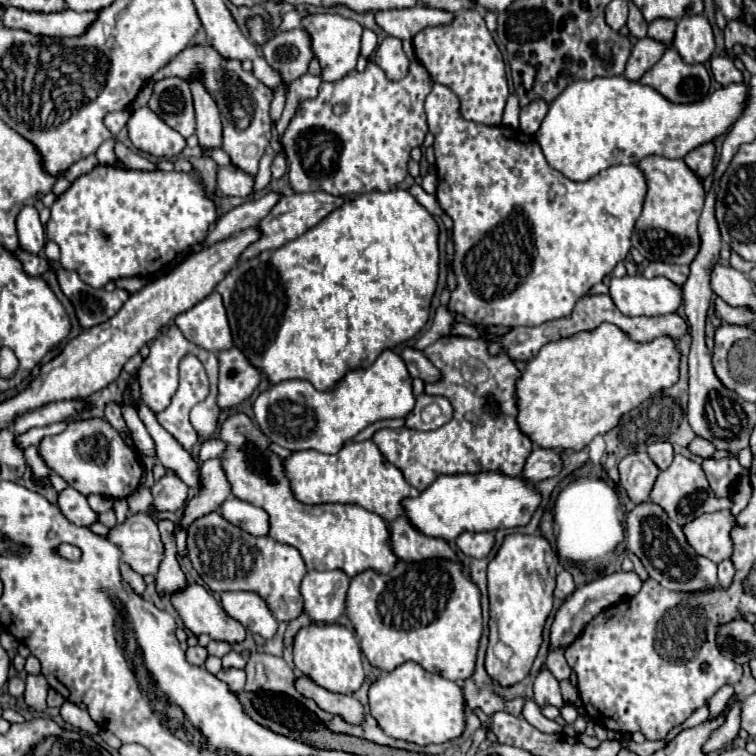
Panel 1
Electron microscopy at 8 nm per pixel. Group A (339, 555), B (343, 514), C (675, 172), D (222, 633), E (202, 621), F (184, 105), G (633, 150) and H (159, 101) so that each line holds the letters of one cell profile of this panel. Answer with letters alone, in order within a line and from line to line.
A B
C
D E
F H
G

